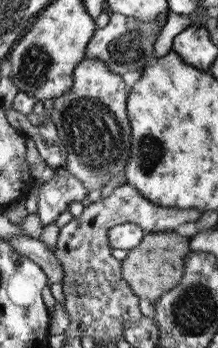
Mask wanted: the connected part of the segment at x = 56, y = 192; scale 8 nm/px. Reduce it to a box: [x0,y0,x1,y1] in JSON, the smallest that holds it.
[39,166,89,226]

